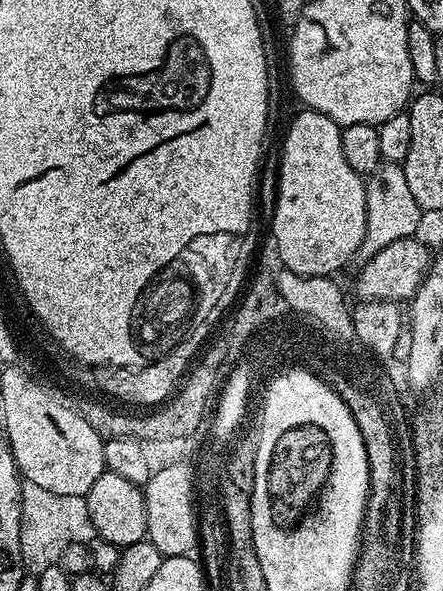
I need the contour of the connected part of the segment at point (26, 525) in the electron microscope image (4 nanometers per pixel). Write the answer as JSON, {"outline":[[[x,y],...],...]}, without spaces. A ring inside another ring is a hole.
{"outline":[[[24,481],[21,488],[21,554],[32,556],[60,555],[70,544],[88,545],[96,538],[85,497],[50,492],[39,484]]]}

